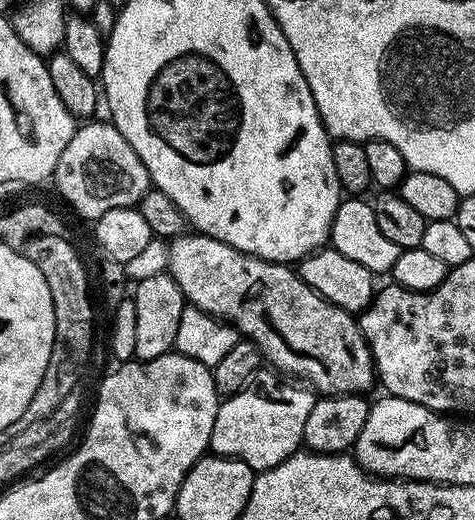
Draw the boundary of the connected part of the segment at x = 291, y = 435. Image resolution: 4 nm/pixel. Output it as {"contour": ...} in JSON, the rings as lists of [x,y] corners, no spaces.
{"contour":[[[262,370],[254,376],[250,387],[218,403],[215,426],[209,439],[210,449],[216,455],[231,456],[247,462],[247,466],[257,472],[266,472],[269,468],[279,466],[279,462],[302,447],[303,426],[307,426],[315,396],[308,387],[280,378],[285,379],[276,371]]]}

